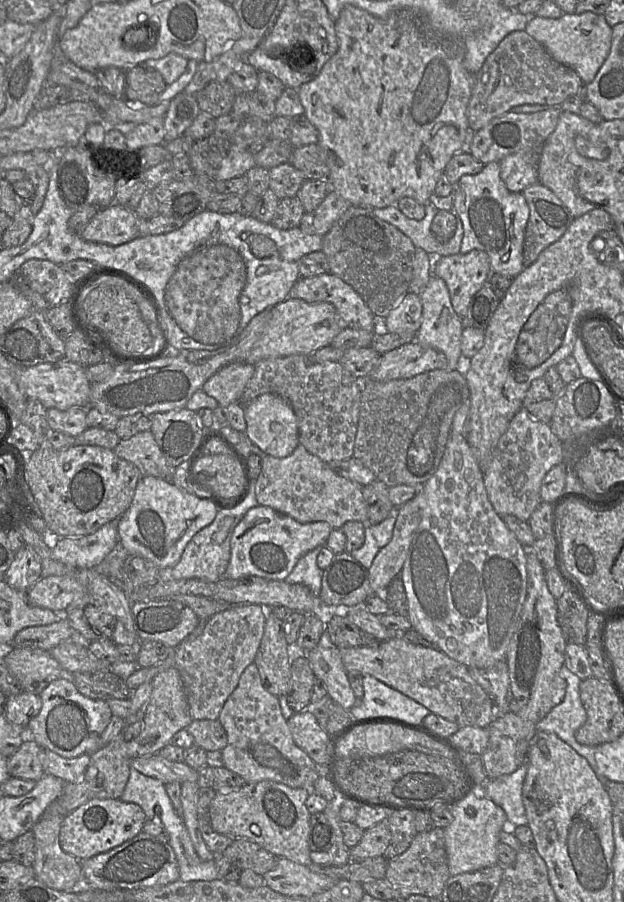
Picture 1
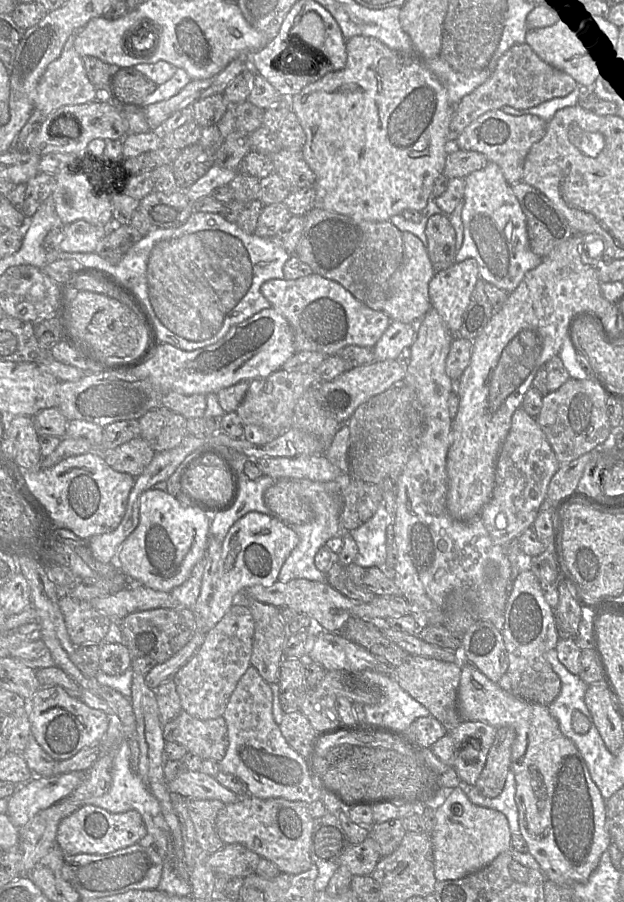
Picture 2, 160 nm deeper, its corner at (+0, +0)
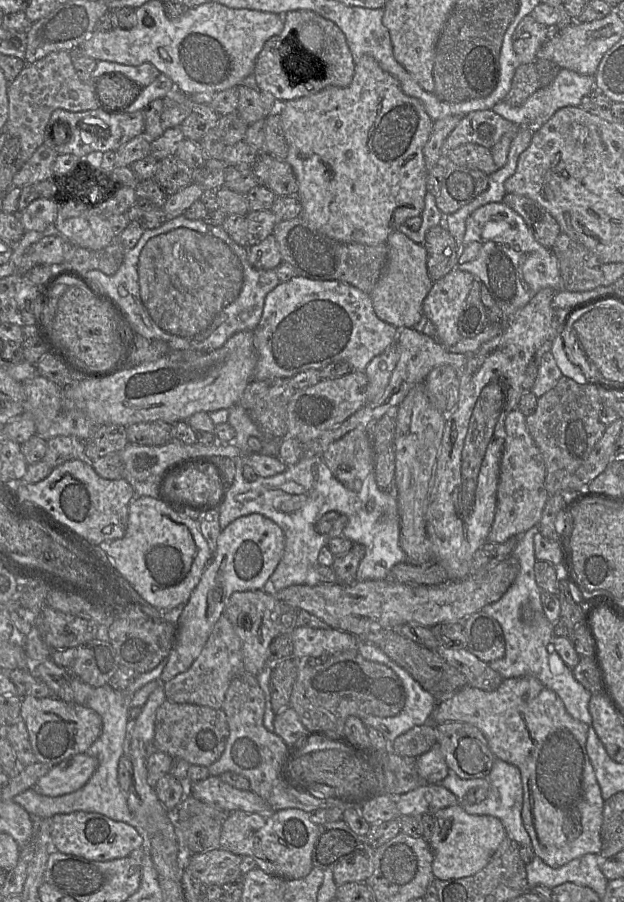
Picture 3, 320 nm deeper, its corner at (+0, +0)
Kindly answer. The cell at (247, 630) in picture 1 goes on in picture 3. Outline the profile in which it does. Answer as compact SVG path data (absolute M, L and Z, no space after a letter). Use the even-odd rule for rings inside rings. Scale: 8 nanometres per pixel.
M222 615L214 625L198 658L187 671L165 682L163 684L164 692L167 700L175 703L222 709L230 683L241 671L245 671L241 640L230 620Z

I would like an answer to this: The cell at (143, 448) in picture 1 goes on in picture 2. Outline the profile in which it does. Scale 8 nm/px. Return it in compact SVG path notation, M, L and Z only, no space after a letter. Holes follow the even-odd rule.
M138 437L108 452L102 452L102 455L113 470L136 478L150 464L155 453L145 440Z

